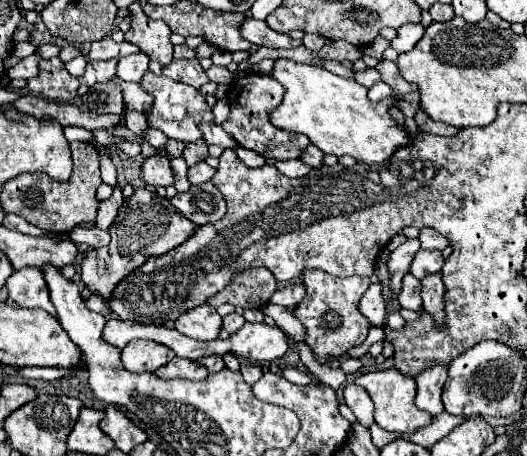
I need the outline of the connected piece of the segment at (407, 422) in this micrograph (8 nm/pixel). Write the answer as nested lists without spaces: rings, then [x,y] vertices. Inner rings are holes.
[[[384,369],[384,371],[374,371],[374,373],[366,373],[366,375],[358,375],[354,379],[356,385],[364,387],[370,395],[370,399],[376,405],[376,413],[374,419],[376,423],[386,429],[386,431],[396,431],[396,433],[414,433],[420,427],[430,425],[432,415],[426,411],[420,411],[414,405],[414,397],[416,397],[416,381],[412,377],[402,375],[396,369]]]

